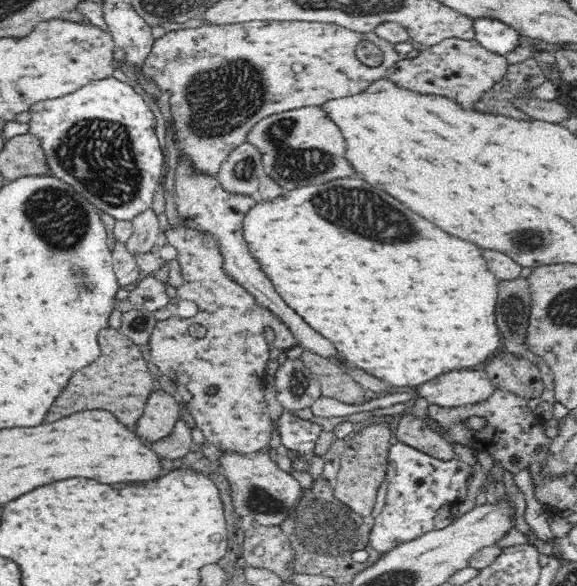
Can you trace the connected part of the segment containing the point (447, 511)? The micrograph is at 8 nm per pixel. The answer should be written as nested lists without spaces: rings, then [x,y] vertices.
[[[400,441],[392,442],[388,461],[385,475],[388,481],[386,504],[369,533],[371,546],[380,553],[450,525],[457,517],[459,506],[466,499],[466,481],[472,471],[472,467],[462,460],[441,460]]]

